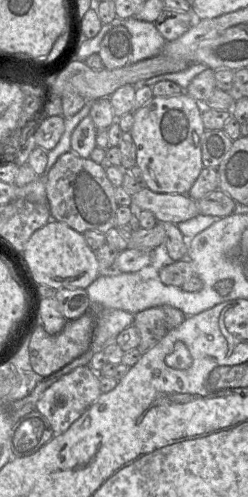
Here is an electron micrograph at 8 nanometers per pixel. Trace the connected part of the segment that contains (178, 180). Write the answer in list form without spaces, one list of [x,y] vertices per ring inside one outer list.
[[[185,91],[177,96],[153,96],[144,106],[134,111],[130,131],[136,147],[136,165],[141,169],[145,187],[158,193],[188,194],[202,168],[203,107]]]

